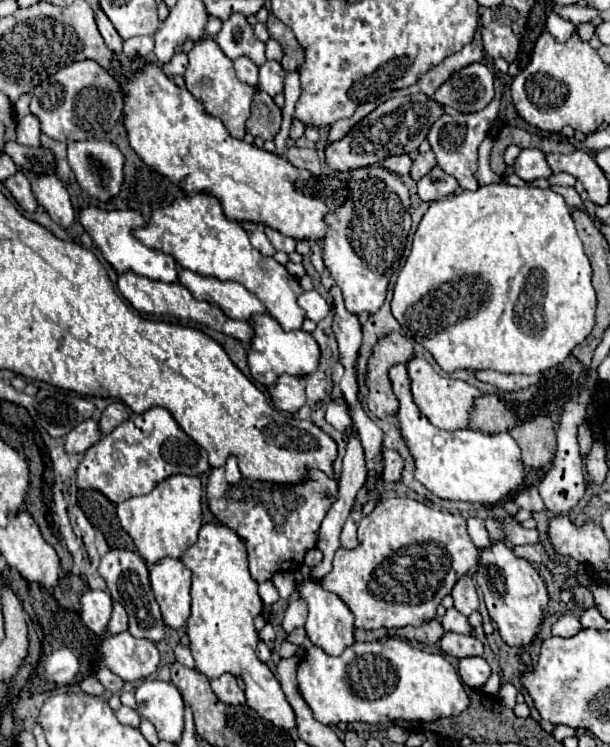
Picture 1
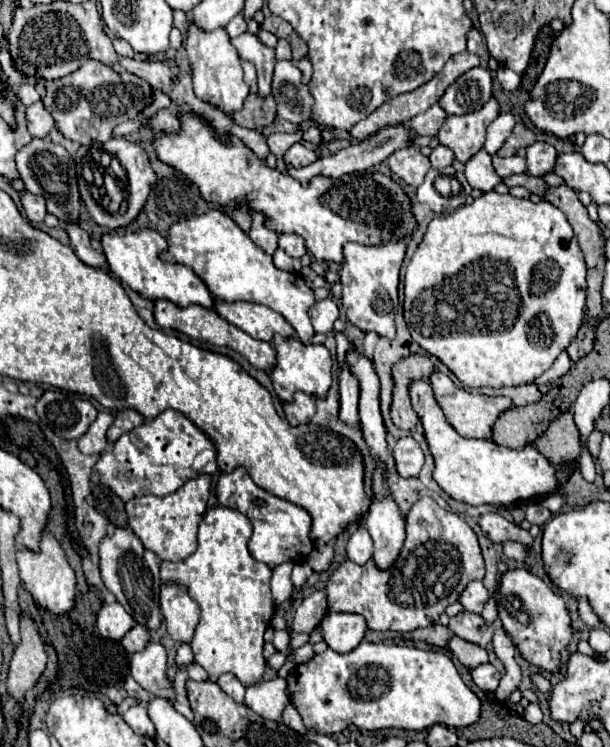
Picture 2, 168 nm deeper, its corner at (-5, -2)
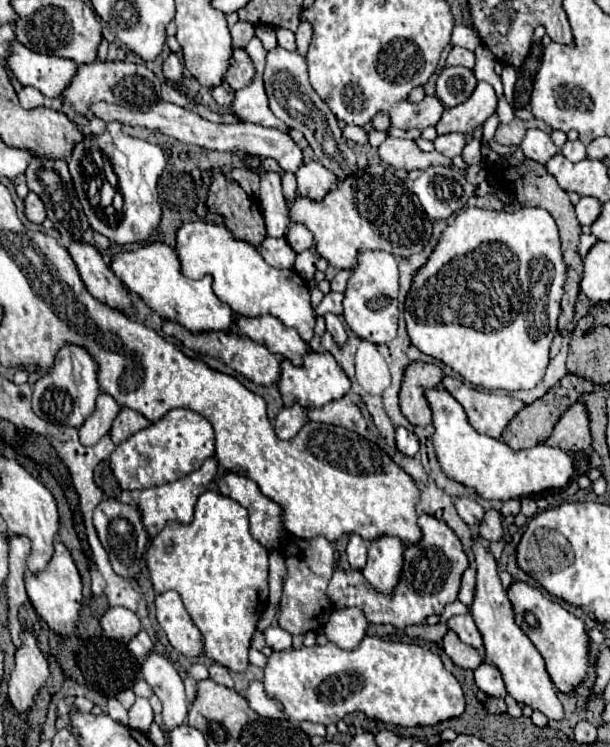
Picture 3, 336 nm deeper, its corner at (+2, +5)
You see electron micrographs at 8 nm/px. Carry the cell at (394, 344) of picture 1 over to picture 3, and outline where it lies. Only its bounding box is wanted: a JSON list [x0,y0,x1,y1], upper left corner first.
[399,362,443,426]

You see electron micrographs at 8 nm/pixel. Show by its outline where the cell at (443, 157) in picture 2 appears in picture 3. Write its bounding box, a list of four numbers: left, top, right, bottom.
[435,128,483,158]

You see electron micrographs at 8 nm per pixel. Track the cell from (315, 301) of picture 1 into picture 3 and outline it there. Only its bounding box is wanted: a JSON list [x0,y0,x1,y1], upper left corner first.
[317,292,343,316]

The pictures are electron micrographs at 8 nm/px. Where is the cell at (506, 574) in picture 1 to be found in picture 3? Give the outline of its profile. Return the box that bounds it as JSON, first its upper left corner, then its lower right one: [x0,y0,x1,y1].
[507,582,589,694]

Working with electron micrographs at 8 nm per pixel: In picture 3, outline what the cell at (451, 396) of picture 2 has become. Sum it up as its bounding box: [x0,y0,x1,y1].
[443,378,527,438]

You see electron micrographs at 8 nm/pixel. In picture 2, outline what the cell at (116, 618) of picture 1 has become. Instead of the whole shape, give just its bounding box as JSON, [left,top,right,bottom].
[122,625,148,653]

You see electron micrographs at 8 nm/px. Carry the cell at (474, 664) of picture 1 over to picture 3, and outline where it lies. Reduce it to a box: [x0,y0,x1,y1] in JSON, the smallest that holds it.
[475,664,507,698]

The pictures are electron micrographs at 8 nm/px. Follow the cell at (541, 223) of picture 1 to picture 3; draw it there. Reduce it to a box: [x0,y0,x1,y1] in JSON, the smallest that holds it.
[405,208,565,390]

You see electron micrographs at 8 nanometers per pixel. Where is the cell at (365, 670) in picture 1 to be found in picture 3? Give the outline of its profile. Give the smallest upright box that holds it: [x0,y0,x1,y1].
[263,636,465,726]

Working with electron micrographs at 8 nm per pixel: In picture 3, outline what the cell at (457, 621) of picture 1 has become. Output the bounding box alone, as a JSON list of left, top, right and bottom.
[447,614,483,650]

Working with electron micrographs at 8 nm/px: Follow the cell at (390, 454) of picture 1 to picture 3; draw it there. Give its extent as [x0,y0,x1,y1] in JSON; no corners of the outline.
[397,428,419,456]

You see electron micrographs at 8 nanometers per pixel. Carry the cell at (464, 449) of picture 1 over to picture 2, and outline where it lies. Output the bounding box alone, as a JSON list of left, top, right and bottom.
[410,379,558,505]

